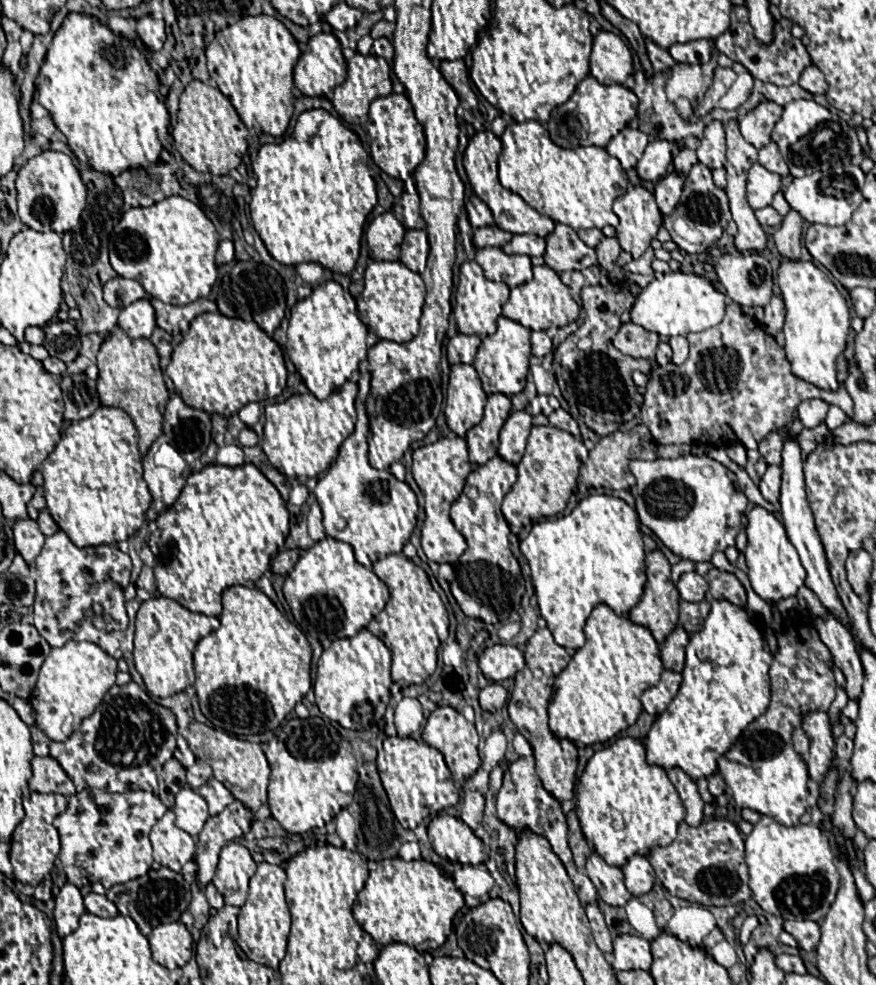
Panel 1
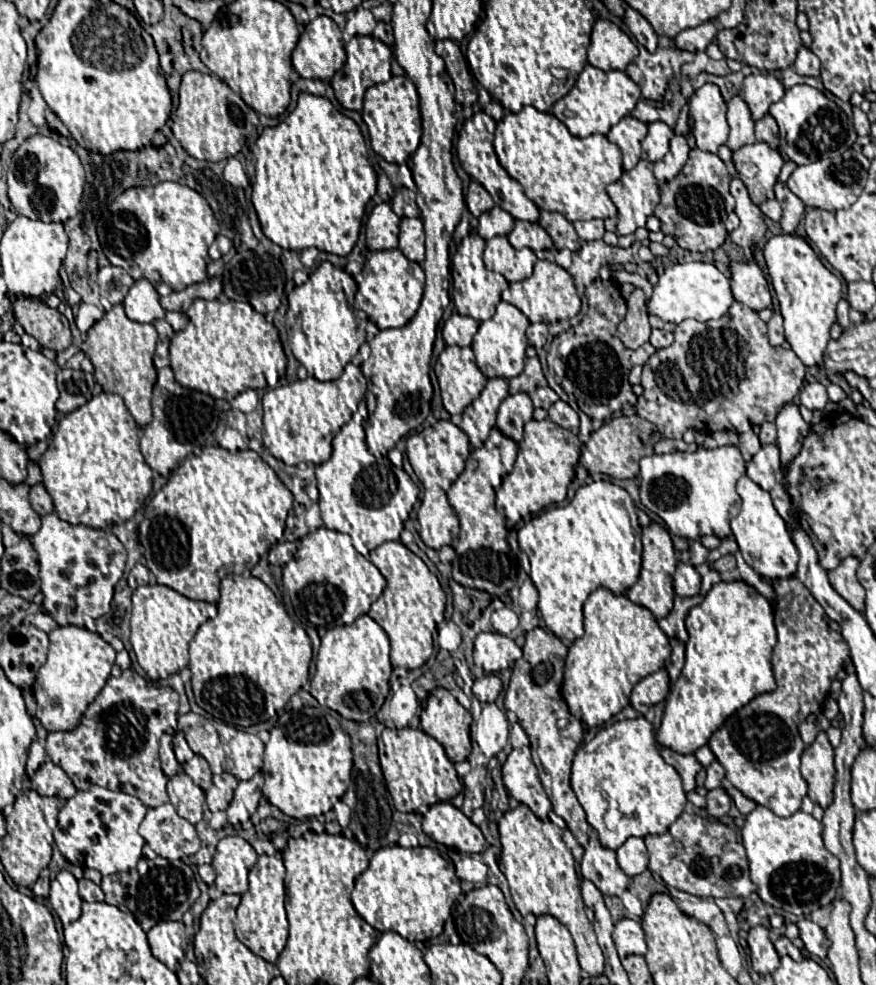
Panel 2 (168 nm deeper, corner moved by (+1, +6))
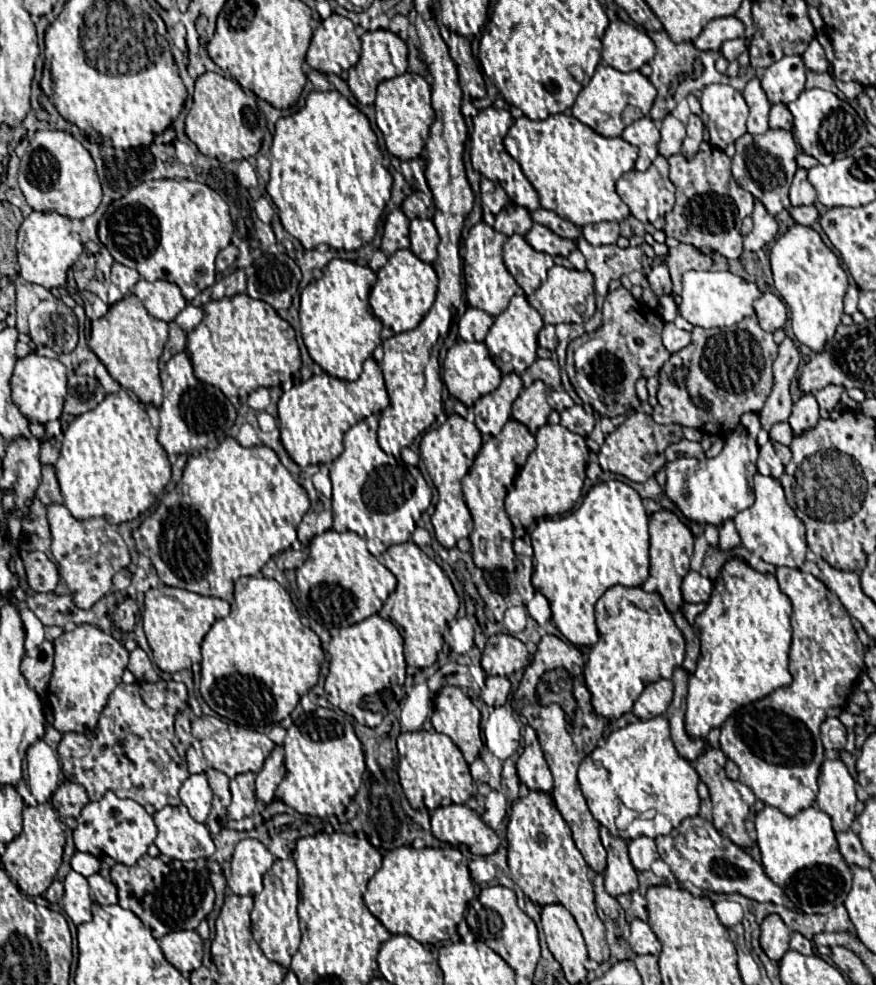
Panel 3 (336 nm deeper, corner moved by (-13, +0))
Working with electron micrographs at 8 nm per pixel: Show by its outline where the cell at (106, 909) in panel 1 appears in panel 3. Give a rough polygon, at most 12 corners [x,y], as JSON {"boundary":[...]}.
{"boundary":[[99,873],[89,877],[91,899],[99,905],[117,903],[117,889]]}

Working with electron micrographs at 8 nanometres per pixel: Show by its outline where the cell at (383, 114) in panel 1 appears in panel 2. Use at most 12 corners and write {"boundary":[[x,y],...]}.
{"boundary":[[413,81],[365,91],[363,121],[375,153],[405,163],[421,139]]}

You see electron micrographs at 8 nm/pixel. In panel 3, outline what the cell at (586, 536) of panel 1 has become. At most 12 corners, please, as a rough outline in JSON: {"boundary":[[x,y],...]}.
{"boundary":[[623,481],[531,533],[533,587],[573,645],[593,607],[649,577],[647,513]]}

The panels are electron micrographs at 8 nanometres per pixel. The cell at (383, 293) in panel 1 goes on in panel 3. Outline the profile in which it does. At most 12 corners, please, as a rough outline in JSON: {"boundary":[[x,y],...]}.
{"boundary":[[409,249],[379,269],[369,303],[395,333],[415,329],[437,275]]}

